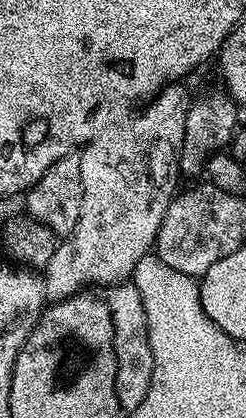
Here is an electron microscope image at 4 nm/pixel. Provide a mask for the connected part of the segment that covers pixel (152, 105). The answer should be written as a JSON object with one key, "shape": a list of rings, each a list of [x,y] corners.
{"shape":[[[180,81],[169,82],[168,86],[157,91],[150,102],[141,106],[127,122],[99,135],[79,152],[82,213],[78,217],[74,233],[63,236],[57,242],[54,257],[50,257],[50,261],[42,268],[44,294],[49,300],[68,299],[89,287],[107,287],[131,280],[134,265],[143,263],[144,256],[153,250],[162,217],[178,190],[176,175],[181,174],[180,150],[184,148],[186,113],[193,101],[193,96],[188,95],[184,85]]]}

